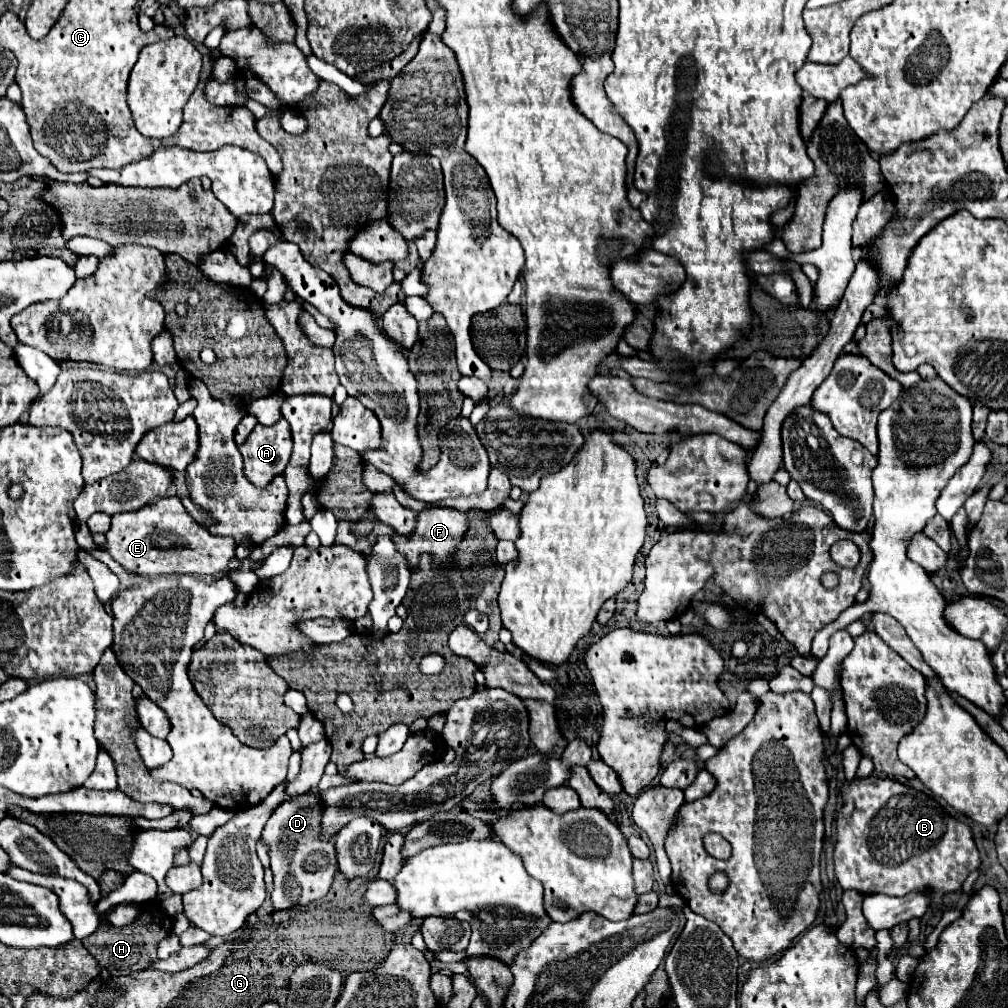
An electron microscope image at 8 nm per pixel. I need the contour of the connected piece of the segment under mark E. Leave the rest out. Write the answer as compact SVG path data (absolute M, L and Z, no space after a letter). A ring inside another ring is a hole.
M163 497L155 499L155 503L149 503L147 507L141 507L137 511L113 515L111 529L107 533L107 553L129 573L213 575L221 571L235 555L235 541L231 537L211 535L185 511L179 497Z

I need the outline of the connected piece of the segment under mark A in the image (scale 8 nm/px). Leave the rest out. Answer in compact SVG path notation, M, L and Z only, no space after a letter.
M281 419L275 425L257 425L239 447L245 459L245 477L257 485L267 487L275 475L281 475L291 455L289 423Z

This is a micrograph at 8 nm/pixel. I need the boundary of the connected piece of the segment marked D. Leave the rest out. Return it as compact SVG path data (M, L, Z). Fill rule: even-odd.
M305 793L293 801L279 805L263 829L263 839L269 845L271 871L275 877L275 891L271 895L271 901L279 911L321 899L331 889L333 877L337 873L335 845L333 841L319 839L321 813L323 807L319 805L317 795Z

